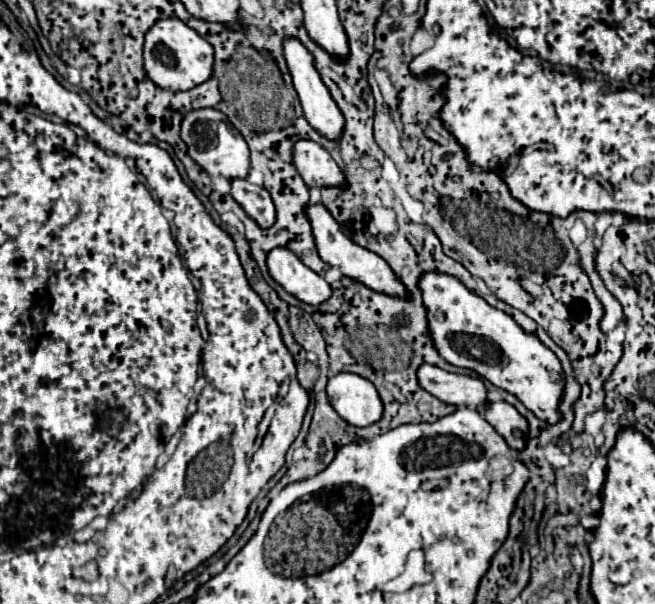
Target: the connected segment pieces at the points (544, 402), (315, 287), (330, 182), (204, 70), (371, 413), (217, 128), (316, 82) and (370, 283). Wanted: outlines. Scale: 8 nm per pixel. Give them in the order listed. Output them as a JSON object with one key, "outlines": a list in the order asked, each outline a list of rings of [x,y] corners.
{"outlines":[[[[425,273],[419,281],[419,287],[423,291],[423,301],[427,307],[429,317],[429,331],[433,337],[433,343],[437,351],[455,367],[465,367],[475,371],[479,377],[491,381],[495,387],[513,393],[529,411],[533,411],[541,421],[555,425],[561,421],[561,395],[563,395],[563,367],[557,355],[545,347],[535,333],[523,331],[513,317],[507,313],[491,307],[485,299],[471,293],[461,281],[455,281],[455,277],[447,277],[443,273]]],[[[273,249],[267,257],[271,277],[293,297],[309,305],[321,305],[331,297],[331,285],[311,271],[289,249]]],[[[301,139],[293,147],[295,167],[307,187],[347,187],[345,175],[321,145]]],[[[175,17],[157,21],[149,29],[149,33],[145,35],[143,59],[147,77],[157,87],[169,91],[189,91],[205,83],[213,75],[213,45]]],[[[355,373],[333,375],[327,383],[333,409],[355,427],[367,427],[381,419],[383,403],[375,385]]],[[[197,109],[187,113],[181,125],[181,137],[187,143],[193,161],[197,161],[211,177],[223,177],[233,181],[233,179],[245,179],[249,175],[251,169],[249,147],[243,135],[237,129],[233,129],[231,121],[217,109]]],[[[287,39],[285,41],[283,53],[287,57],[287,65],[289,65],[289,71],[291,71],[291,77],[293,77],[293,85],[297,89],[299,99],[301,99],[301,107],[303,107],[305,119],[325,139],[329,139],[329,141],[341,141],[343,127],[345,127],[345,117],[341,113],[341,109],[337,107],[337,103],[333,101],[333,97],[331,97],[329,89],[325,87],[325,83],[321,81],[321,77],[319,77],[319,73],[315,69],[311,53],[301,45],[301,41],[295,41],[295,39]]],[[[319,203],[319,205],[309,205],[307,207],[307,213],[309,213],[309,219],[311,219],[311,227],[313,227],[313,237],[315,237],[315,245],[319,249],[319,257],[337,267],[345,277],[353,279],[353,281],[359,281],[363,285],[367,285],[369,289],[373,291],[379,291],[379,293],[385,293],[385,295],[391,295],[391,297],[407,297],[407,289],[403,285],[403,281],[393,273],[393,269],[389,267],[389,263],[385,259],[381,259],[377,253],[353,243],[337,225],[337,221],[331,217],[331,213]]]]}

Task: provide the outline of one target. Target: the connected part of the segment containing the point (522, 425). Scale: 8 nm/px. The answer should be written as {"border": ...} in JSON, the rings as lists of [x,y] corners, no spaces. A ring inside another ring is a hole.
{"border":[[[497,401],[487,405],[487,415],[485,419],[497,429],[497,433],[507,441],[507,445],[515,451],[525,449],[525,439],[527,439],[527,419],[509,403]]]}

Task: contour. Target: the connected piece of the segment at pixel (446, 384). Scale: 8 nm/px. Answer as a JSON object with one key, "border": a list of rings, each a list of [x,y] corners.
{"border":[[[421,365],[417,371],[419,385],[449,405],[465,405],[465,407],[479,407],[487,405],[487,389],[479,377],[459,375],[443,371],[435,365]]]}

